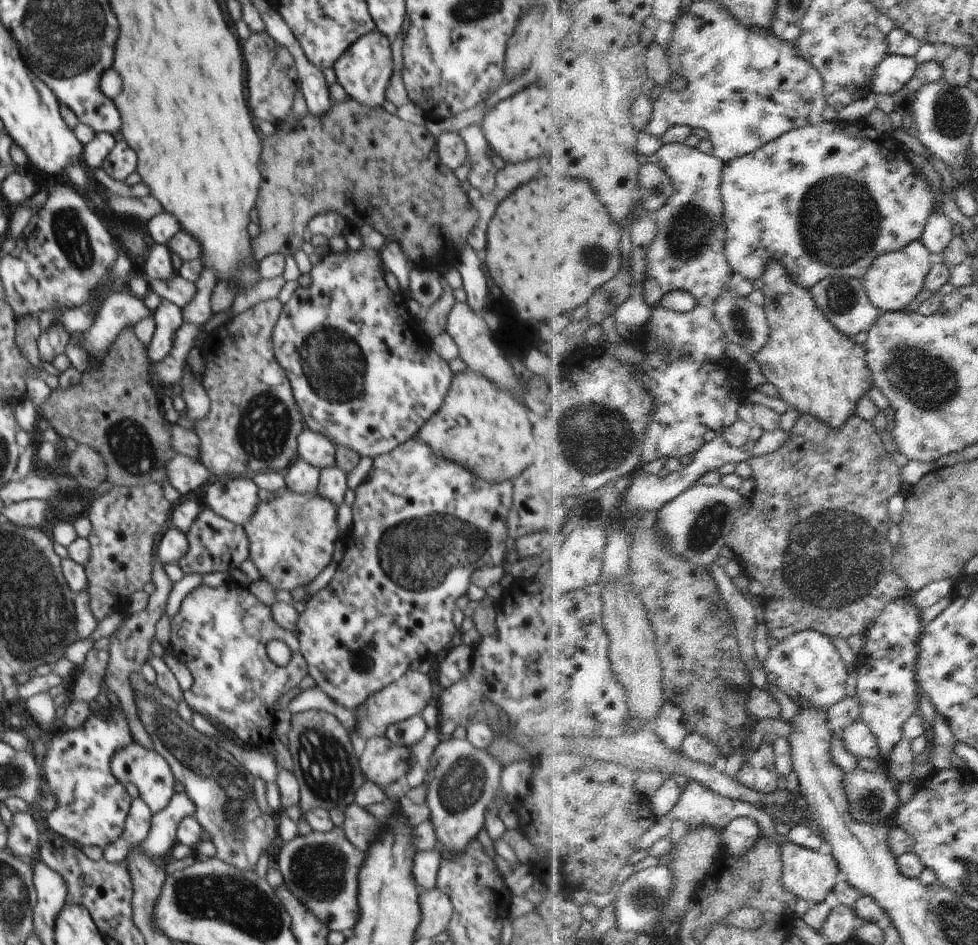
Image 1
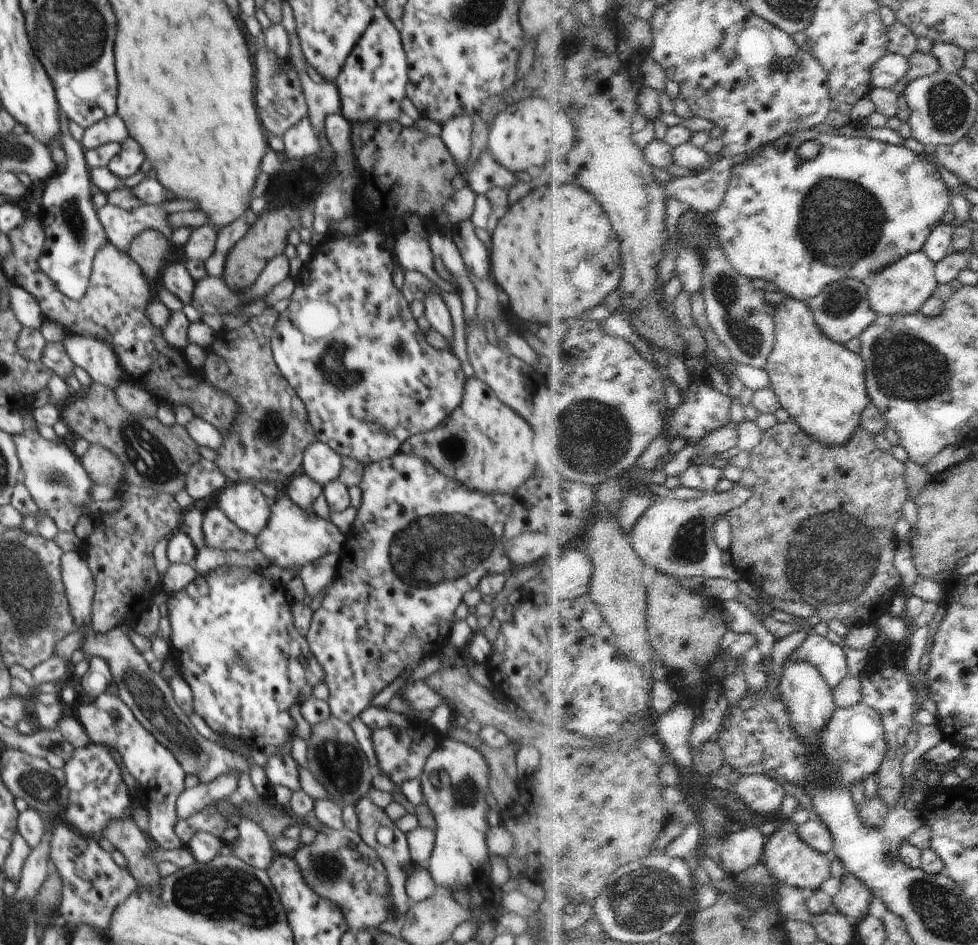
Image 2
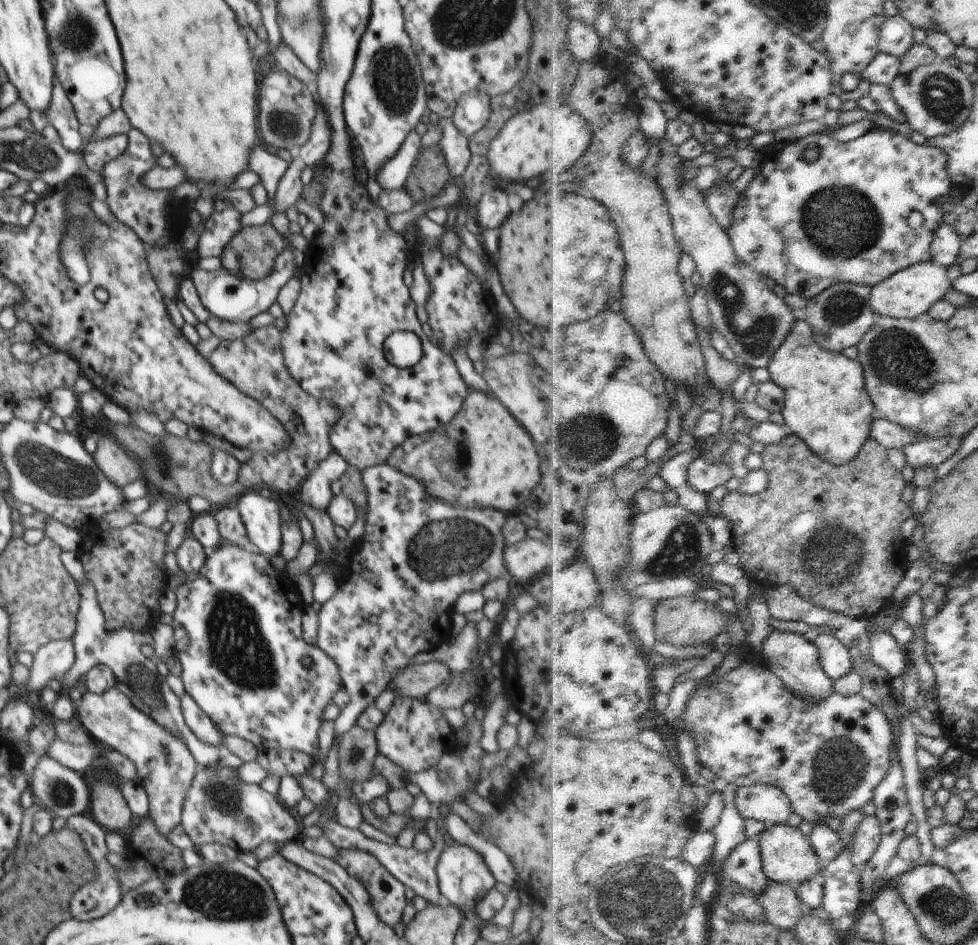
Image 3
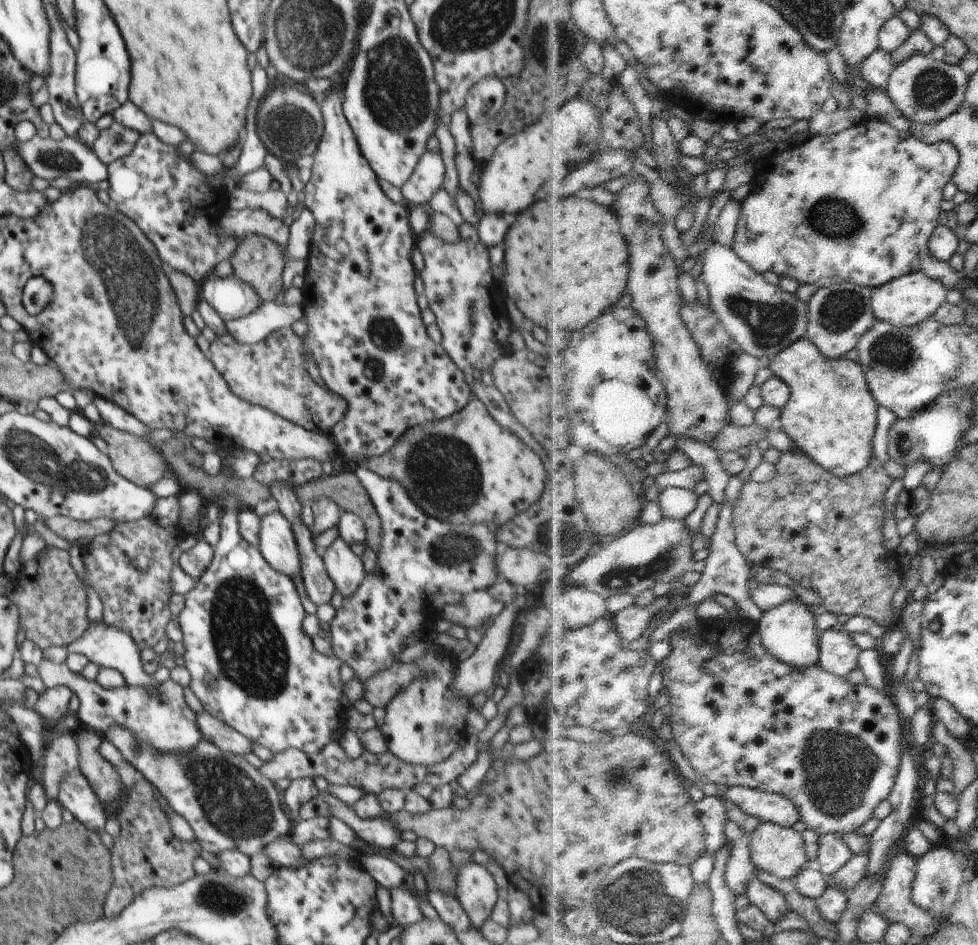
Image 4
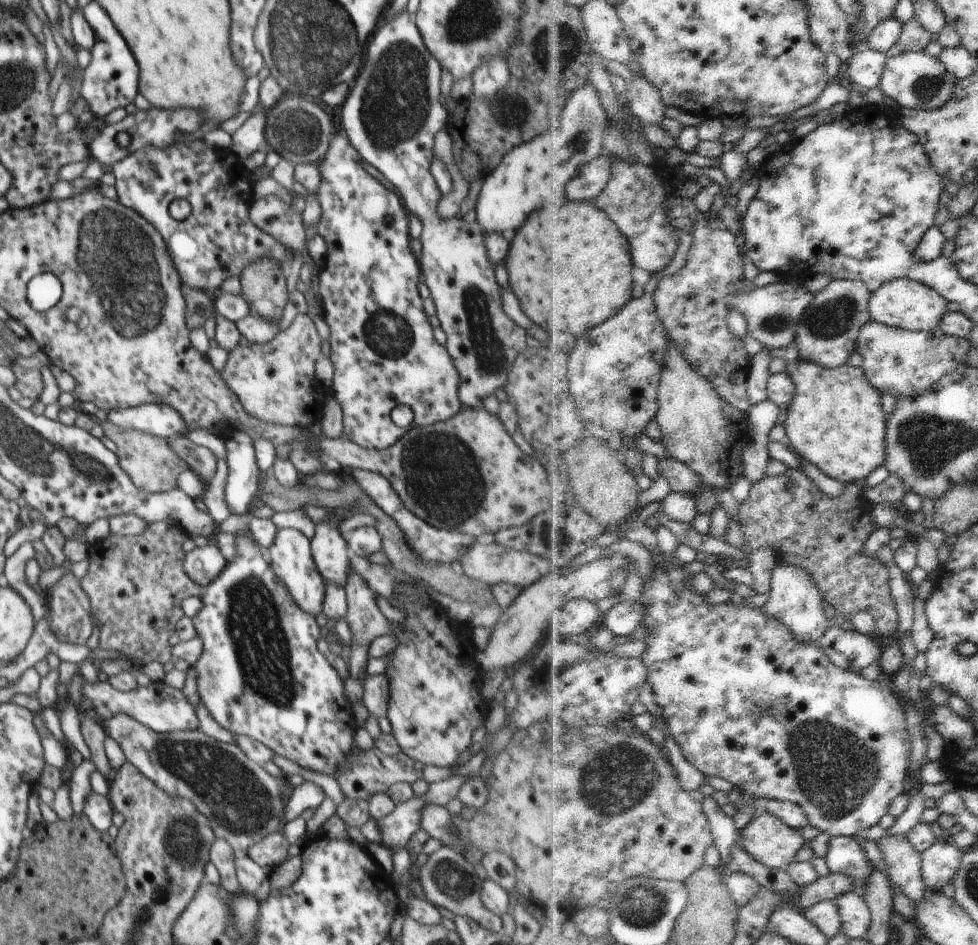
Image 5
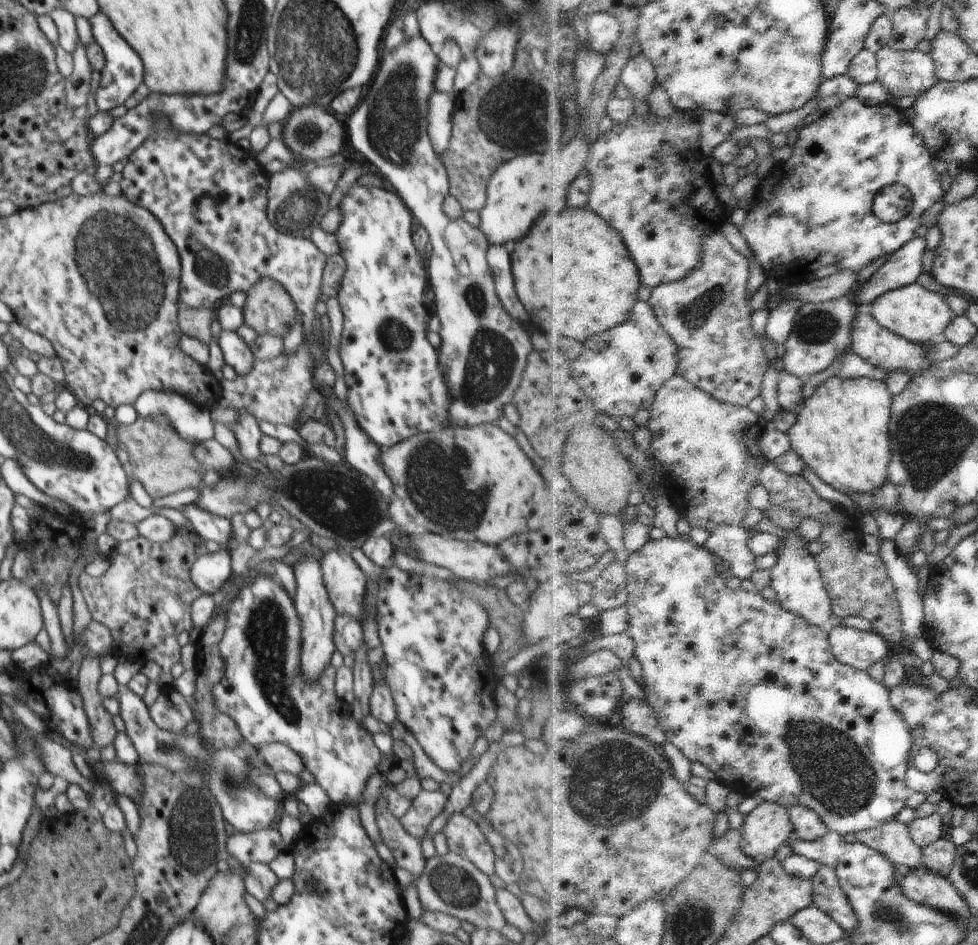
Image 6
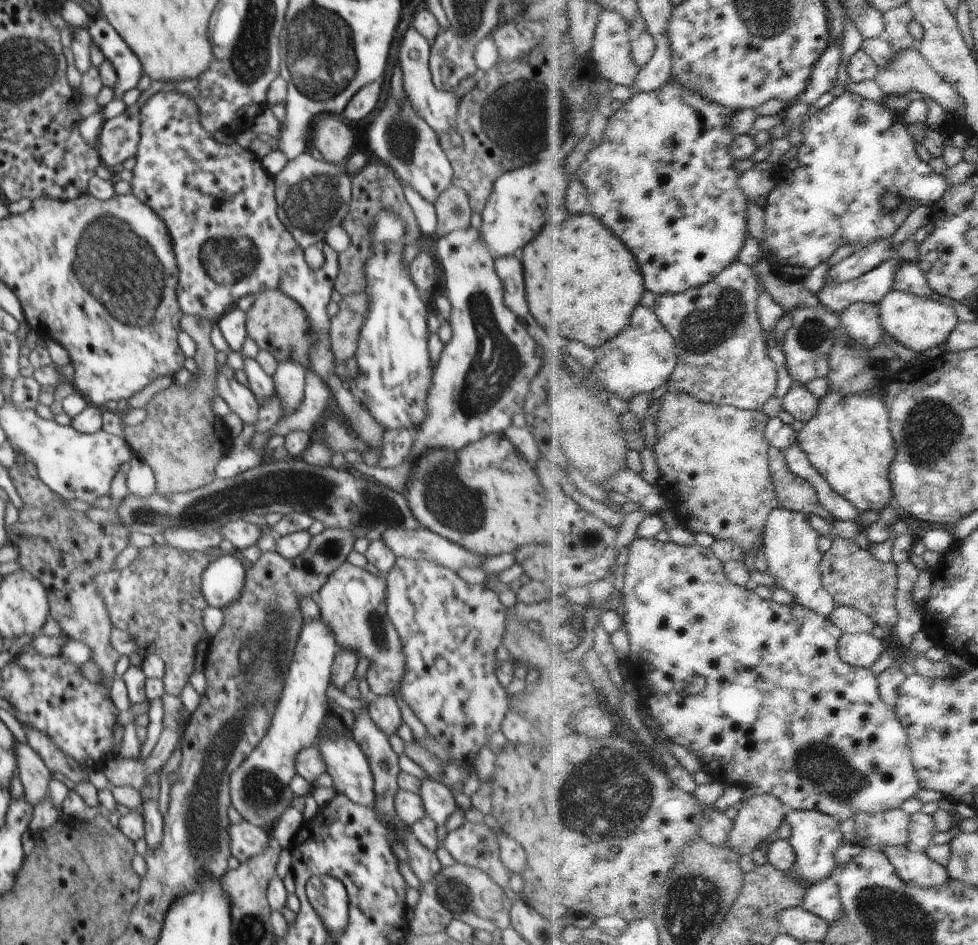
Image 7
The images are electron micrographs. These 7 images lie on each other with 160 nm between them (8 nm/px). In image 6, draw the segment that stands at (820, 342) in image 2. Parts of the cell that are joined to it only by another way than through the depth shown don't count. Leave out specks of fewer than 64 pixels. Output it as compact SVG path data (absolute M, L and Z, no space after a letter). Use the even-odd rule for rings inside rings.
M835 375L827 379L806 402L801 412L797 413L797 423L790 429L793 449L806 460L809 467L820 479L834 489L850 494L882 491L890 481L888 470L894 457L892 452L891 421L895 396L888 388L888 382L881 379L852 378L844 380Z

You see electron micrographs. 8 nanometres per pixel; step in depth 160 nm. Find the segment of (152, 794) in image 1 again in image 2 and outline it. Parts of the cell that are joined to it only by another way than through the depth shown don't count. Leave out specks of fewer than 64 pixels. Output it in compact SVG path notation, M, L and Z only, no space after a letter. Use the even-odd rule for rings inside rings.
M110 690L103 692L92 702L81 702L78 706L77 719L82 723L84 730L100 742L116 748L122 756L122 760L128 772L138 780L146 791L148 802L148 834L157 842L161 849L168 850L184 846L176 836L175 824L179 818L177 815L177 800L184 792L184 778L187 775L175 754L153 734L140 724L134 713L122 702L118 693Z

